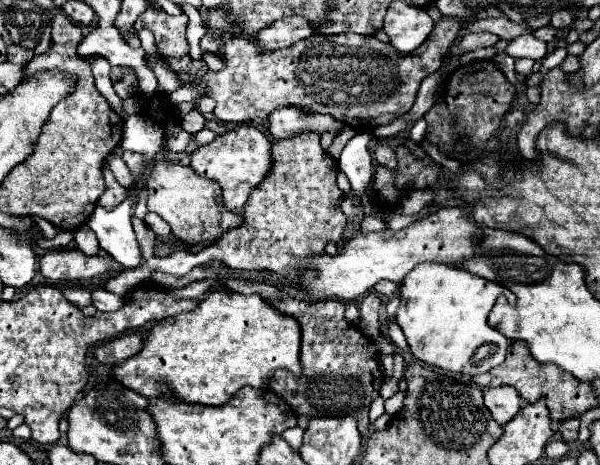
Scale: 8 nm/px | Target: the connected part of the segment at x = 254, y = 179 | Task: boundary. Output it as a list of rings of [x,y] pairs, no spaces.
[[[240,125],[220,137],[216,137],[212,143],[196,149],[192,153],[190,167],[208,179],[214,179],[222,185],[224,191],[224,205],[230,211],[242,211],[250,193],[266,179],[266,175],[272,171],[274,159],[272,159],[272,143],[268,137],[258,131],[252,125]]]

